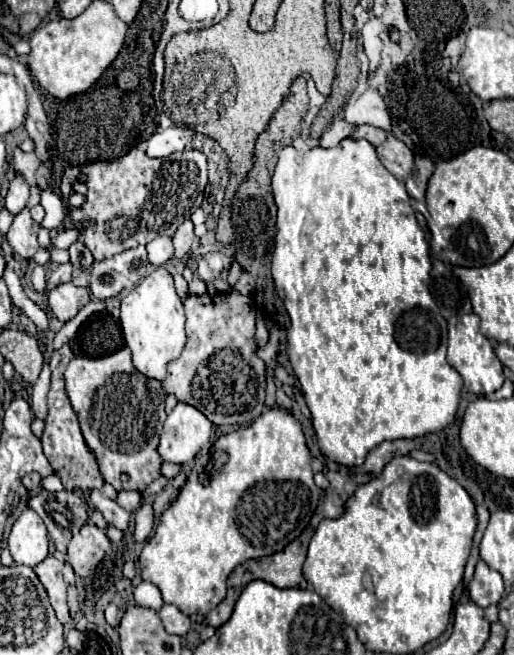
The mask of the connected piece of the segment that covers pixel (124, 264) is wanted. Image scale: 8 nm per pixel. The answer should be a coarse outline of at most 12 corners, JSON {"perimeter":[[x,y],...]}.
{"perimeter":[[143,245],[91,265],[89,289],[109,299],[147,275]]}

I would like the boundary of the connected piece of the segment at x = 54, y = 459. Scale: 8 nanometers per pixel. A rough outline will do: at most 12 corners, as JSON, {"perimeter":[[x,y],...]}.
{"perimeter":[[69,344],[51,355],[41,443],[65,489],[105,485],[65,393]]}

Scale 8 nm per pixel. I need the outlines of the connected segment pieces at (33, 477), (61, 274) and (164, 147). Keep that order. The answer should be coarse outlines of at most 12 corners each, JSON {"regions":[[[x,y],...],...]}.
{"regions":[[[27,473],[21,479],[29,493],[41,491],[41,475]],[[65,263],[53,269],[47,289],[73,279],[73,265]],[[173,125],[147,141],[149,157],[165,159],[191,143],[189,129]]]}

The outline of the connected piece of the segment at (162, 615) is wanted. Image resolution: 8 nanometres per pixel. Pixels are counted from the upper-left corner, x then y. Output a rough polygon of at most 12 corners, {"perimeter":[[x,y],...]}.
{"perimeter":[[175,605],[157,611],[171,635],[185,635],[191,627],[187,615]]}

